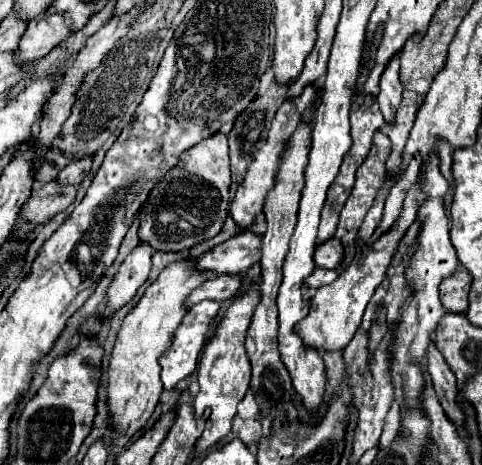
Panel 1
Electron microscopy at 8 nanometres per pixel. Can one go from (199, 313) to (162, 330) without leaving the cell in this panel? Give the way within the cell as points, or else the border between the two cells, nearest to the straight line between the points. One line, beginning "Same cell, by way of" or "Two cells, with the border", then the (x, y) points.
Two cells, with the border (165, 389), (161, 379), (160, 358), (170, 349), (176, 330), (182, 324), (182, 320), (184, 320), (184, 316), (186, 316), (189, 309)

